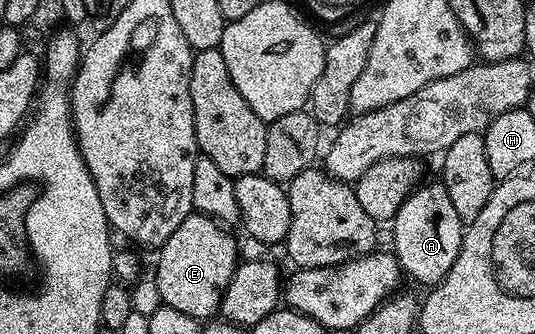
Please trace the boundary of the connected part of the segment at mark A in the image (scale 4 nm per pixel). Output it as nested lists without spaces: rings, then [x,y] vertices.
[[[434,179],[430,185],[425,183],[414,189],[393,216],[391,228],[391,249],[406,278],[414,277],[424,287],[432,287],[445,278],[447,271],[451,271],[451,263],[455,263],[461,250],[463,222],[451,204],[451,195],[447,195],[440,180]]]

